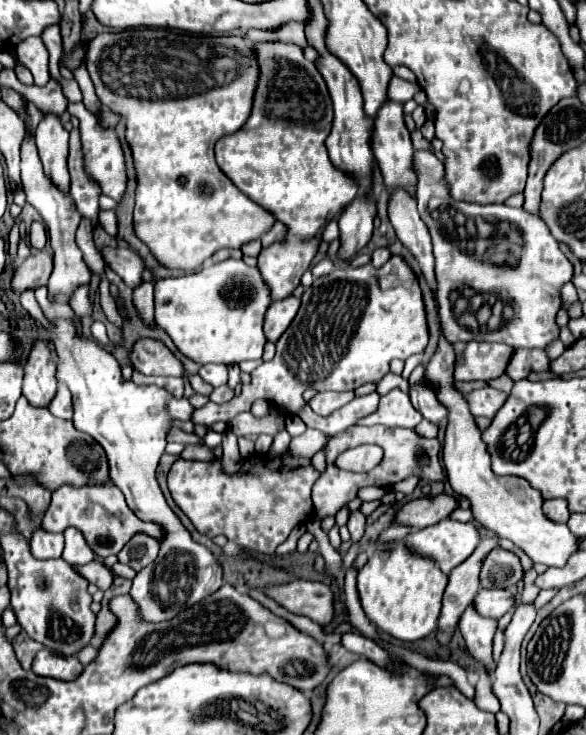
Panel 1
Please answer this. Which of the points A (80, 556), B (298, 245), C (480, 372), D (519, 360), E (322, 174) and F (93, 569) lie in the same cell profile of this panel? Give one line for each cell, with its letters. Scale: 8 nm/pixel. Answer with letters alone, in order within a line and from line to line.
A
B E
C
D
F

